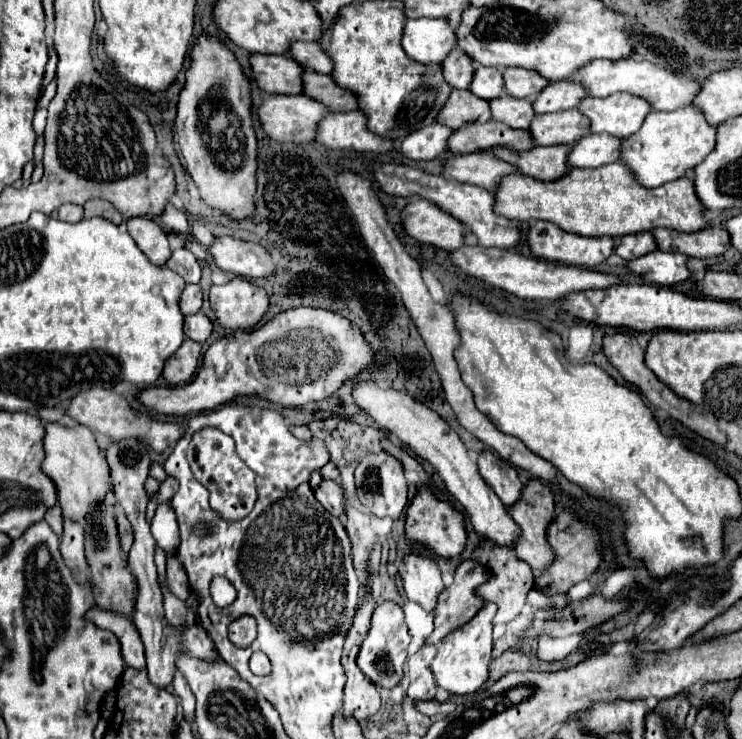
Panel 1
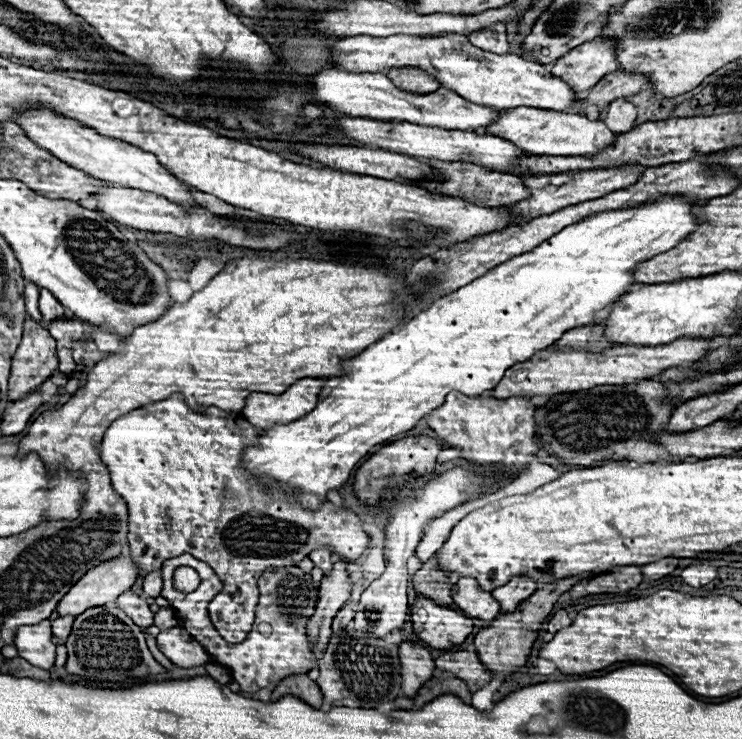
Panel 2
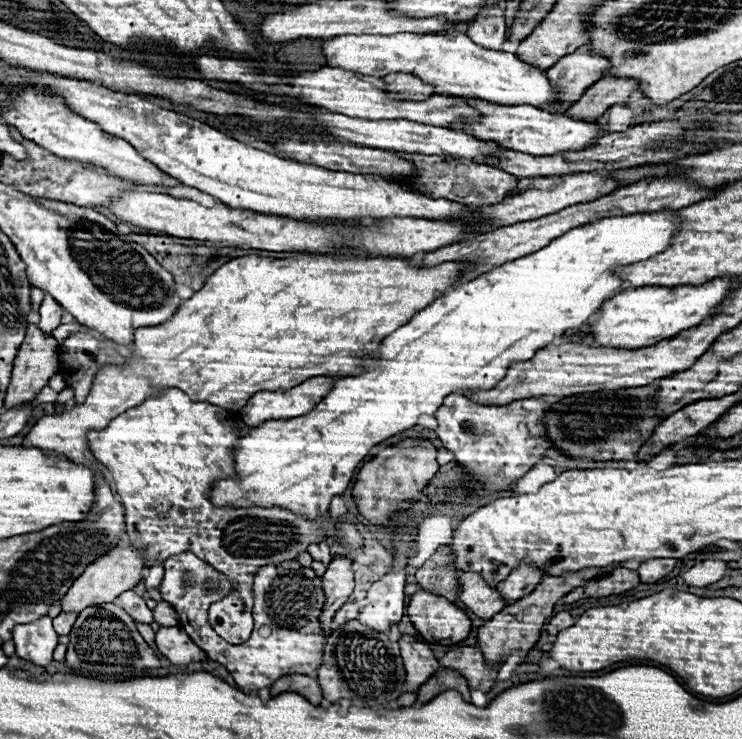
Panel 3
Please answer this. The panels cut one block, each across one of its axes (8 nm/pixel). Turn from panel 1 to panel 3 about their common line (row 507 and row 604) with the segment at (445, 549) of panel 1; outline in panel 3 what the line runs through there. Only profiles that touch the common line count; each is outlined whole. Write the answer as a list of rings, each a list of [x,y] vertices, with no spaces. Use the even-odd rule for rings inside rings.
[[[418,590],[412,596],[408,604],[408,616],[424,640],[440,646],[450,646],[466,640],[472,626],[462,608],[424,590]]]

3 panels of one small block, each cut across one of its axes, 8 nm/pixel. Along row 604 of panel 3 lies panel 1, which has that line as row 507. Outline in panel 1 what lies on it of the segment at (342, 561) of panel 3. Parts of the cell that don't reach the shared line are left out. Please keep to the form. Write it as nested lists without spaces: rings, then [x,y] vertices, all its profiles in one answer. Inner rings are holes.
[[[322,480],[320,486],[314,490],[316,500],[334,516],[344,516],[344,490],[334,480]]]

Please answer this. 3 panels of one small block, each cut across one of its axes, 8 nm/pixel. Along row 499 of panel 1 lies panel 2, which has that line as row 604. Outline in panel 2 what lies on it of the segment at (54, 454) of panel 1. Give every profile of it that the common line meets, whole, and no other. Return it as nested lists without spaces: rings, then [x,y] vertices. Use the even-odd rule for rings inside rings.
[[[118,556],[116,560],[108,560],[106,564],[100,564],[92,570],[88,570],[82,580],[78,580],[78,584],[74,584],[70,588],[70,592],[58,602],[56,610],[60,616],[80,616],[82,612],[86,612],[88,608],[96,608],[96,606],[102,606],[102,604],[108,604],[108,602],[116,602],[116,598],[130,590],[132,584],[136,582],[136,576],[138,576],[138,570],[134,568],[130,556]]]

